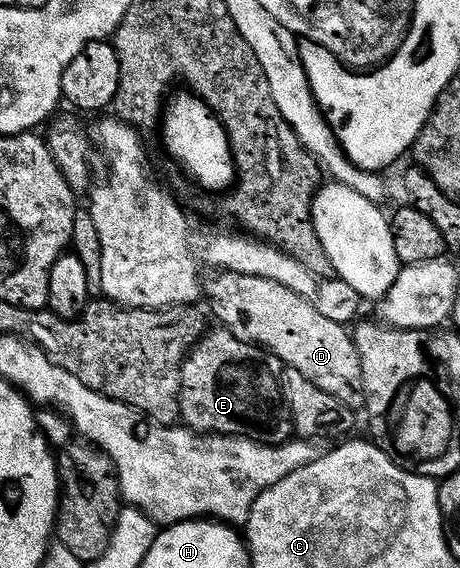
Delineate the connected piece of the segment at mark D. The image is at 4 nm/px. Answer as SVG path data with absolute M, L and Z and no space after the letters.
M222 270L211 274L201 284L201 292L211 303L211 312L218 323L227 328L237 338L250 344L257 344L267 352L272 352L278 358L280 365L301 370L313 386L321 386L325 394L333 394L341 402L345 402L356 410L363 408L363 383L361 382L361 358L355 349L352 333L344 325L325 318L301 294L289 290L289 286L281 286L281 282L273 282L269 278L261 278L241 274L240 272L225 272Z

